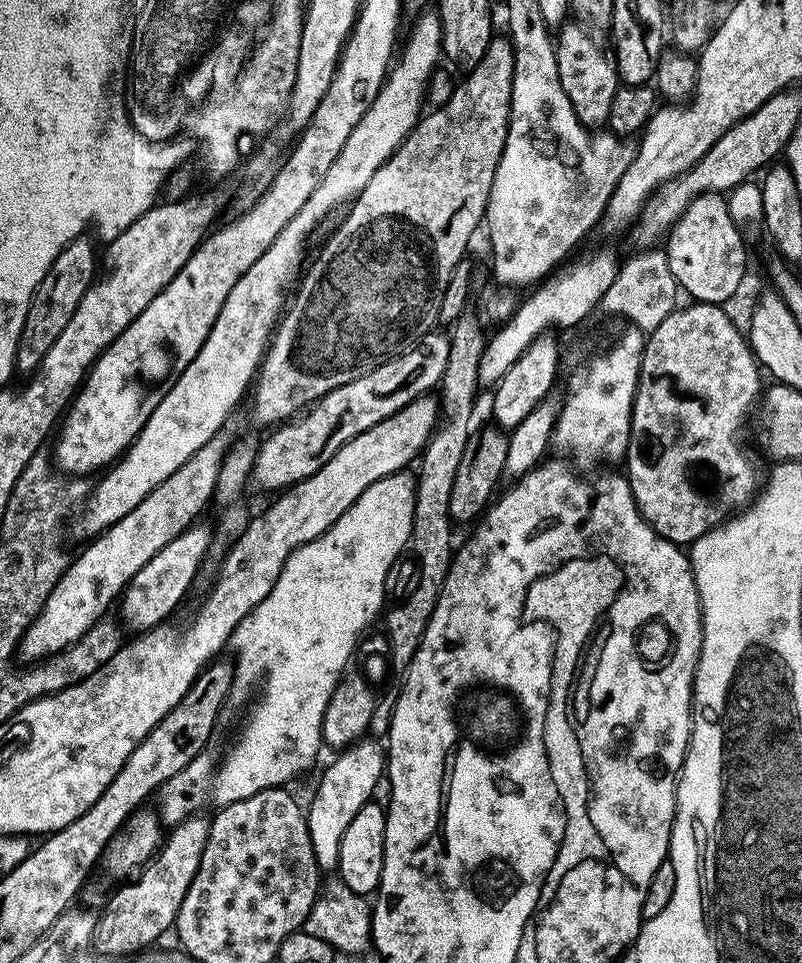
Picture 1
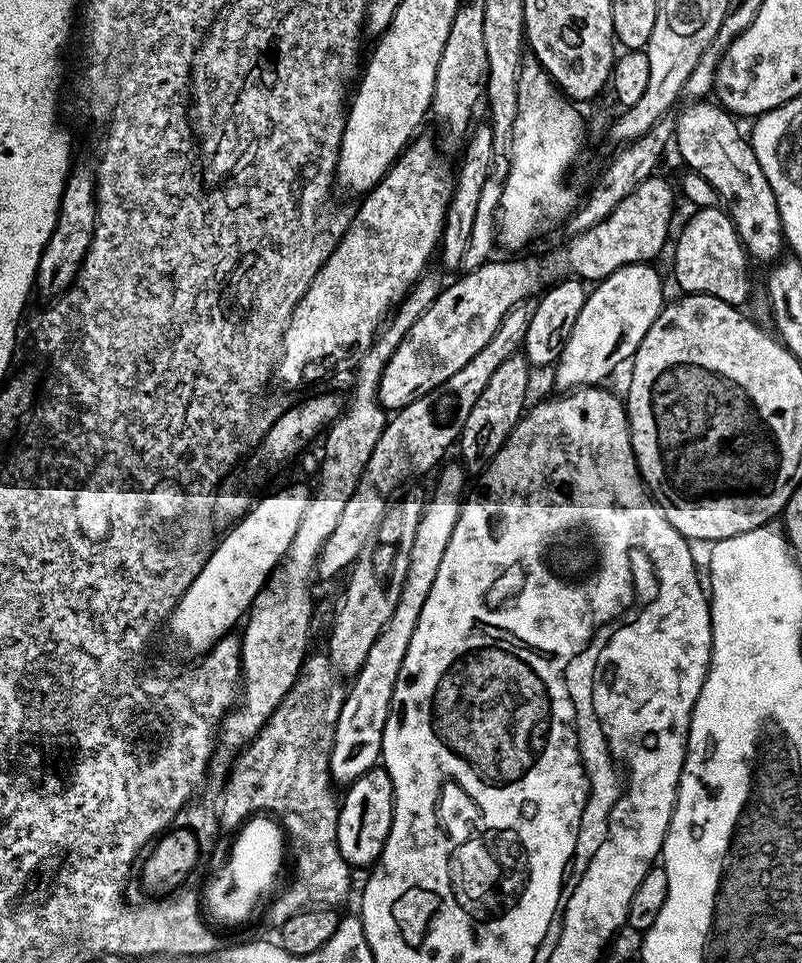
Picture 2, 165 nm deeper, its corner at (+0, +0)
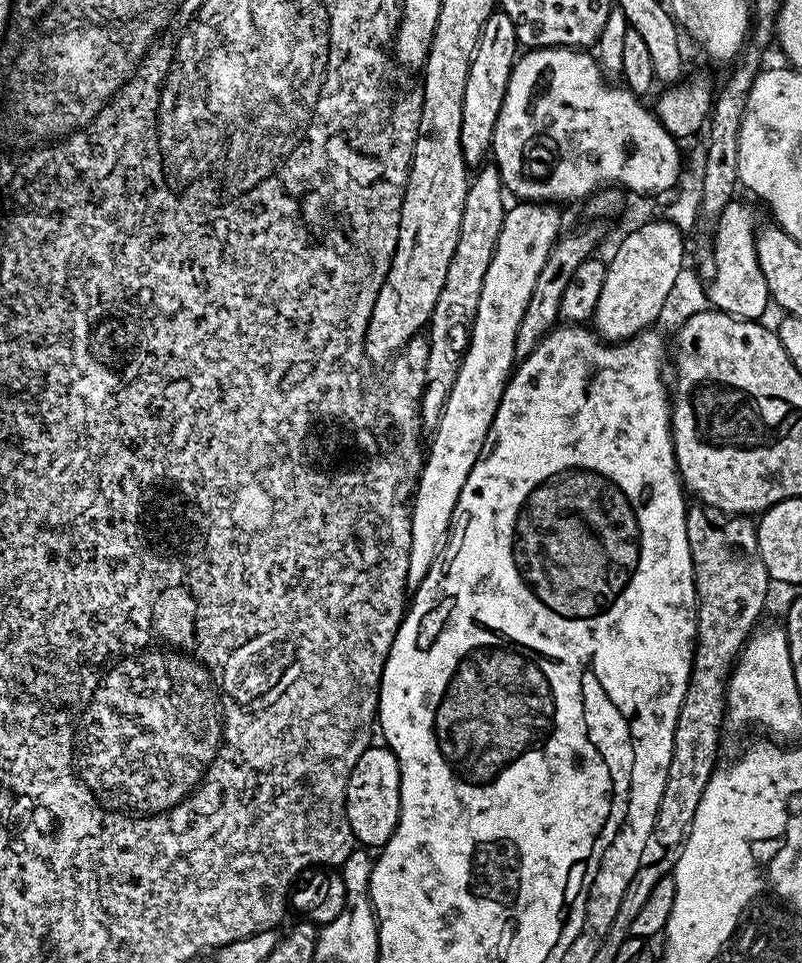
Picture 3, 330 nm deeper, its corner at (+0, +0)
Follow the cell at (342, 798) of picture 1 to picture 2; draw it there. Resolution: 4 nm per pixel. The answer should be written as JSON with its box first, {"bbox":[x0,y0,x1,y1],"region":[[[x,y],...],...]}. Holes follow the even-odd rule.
{"bbox":[330,462,466,785],"region":[[[456,462],[447,464],[439,469],[441,472],[436,480],[436,489],[432,497],[427,497],[424,513],[416,527],[414,546],[410,546],[408,555],[406,578],[400,588],[400,595],[396,597],[394,610],[378,634],[374,646],[370,646],[370,654],[366,654],[366,662],[356,671],[342,702],[342,714],[338,714],[330,756],[332,779],[337,785],[352,784],[381,763],[382,734],[392,705],[394,686],[398,682],[398,670],[402,670],[402,658],[406,658],[410,638],[414,638],[414,626],[418,626],[422,606],[426,606],[426,598],[430,598],[430,586],[434,586],[434,578],[438,578],[438,566],[442,562],[442,554],[446,554],[446,542],[450,542],[450,534],[454,534],[454,526],[460,517],[462,497],[465,495],[466,473],[463,467]]]}

